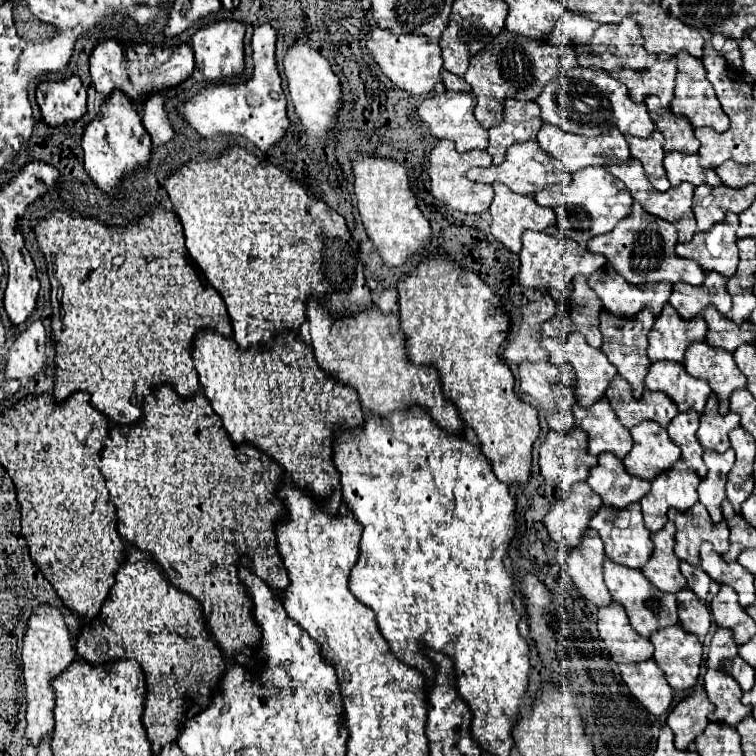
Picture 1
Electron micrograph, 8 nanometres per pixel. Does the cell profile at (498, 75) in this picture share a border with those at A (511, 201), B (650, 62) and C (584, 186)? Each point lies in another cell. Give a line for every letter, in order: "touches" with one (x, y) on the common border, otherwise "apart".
A: apart
B: touches (576, 56)
C: apart

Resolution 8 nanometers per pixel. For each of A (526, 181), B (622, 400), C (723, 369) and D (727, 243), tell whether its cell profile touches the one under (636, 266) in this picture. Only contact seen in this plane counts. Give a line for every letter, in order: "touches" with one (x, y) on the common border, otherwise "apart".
A: apart
B: apart
C: apart
D: touches (688, 258)

